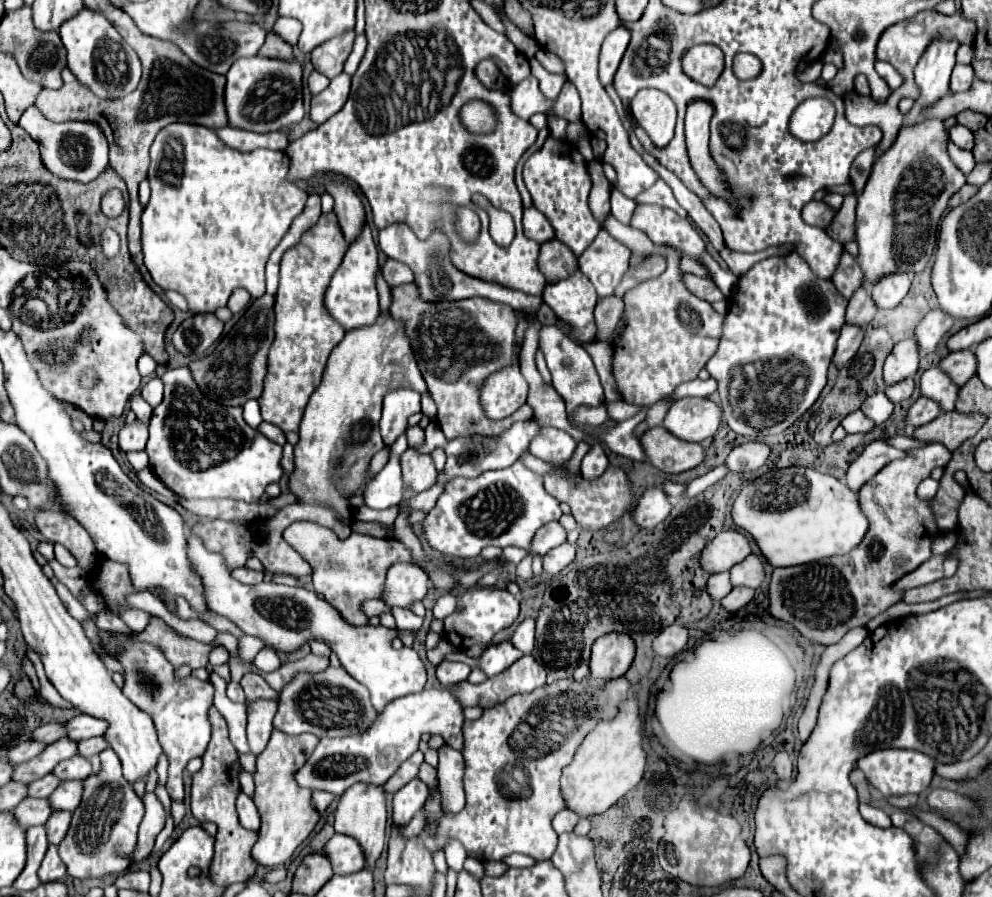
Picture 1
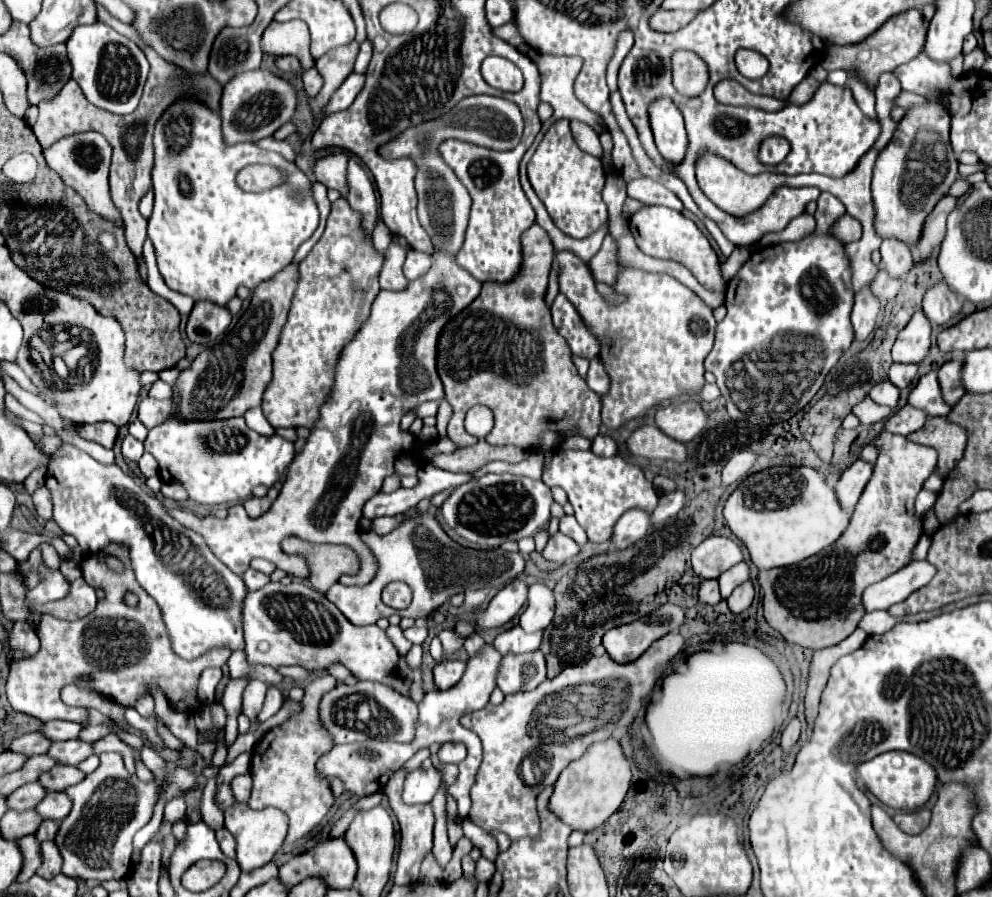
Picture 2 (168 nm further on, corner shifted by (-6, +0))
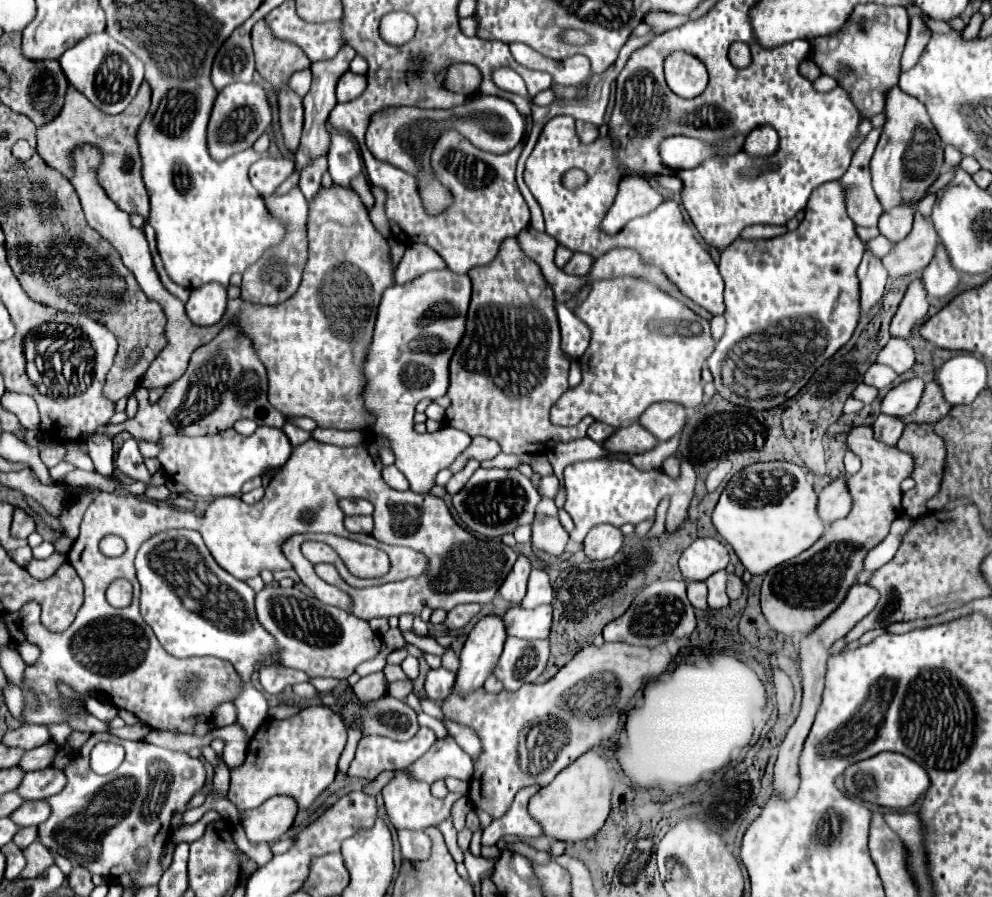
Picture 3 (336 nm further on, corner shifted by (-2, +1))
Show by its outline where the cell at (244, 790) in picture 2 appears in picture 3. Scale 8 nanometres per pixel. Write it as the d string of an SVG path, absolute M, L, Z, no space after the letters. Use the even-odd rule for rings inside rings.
M234 723L230 727L224 727L224 729L216 729L212 735L224 739L224 743L226 743L224 761L226 761L228 769L236 769L240 763L244 763L246 735L244 735L244 731L242 731L242 727L238 723Z

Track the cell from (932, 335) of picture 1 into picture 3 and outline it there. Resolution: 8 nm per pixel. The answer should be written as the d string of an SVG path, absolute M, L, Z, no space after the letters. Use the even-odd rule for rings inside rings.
M938 245L932 263L924 269L924 275L922 275L922 283L924 283L926 293L934 299L942 299L956 289L958 277L960 275L952 269L944 247Z

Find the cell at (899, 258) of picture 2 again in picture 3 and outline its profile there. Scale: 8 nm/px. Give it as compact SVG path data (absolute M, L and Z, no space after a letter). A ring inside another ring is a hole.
M898 205L892 211L884 213L878 221L880 235L890 239L892 243L902 241L912 229L912 215L914 215L912 205Z

